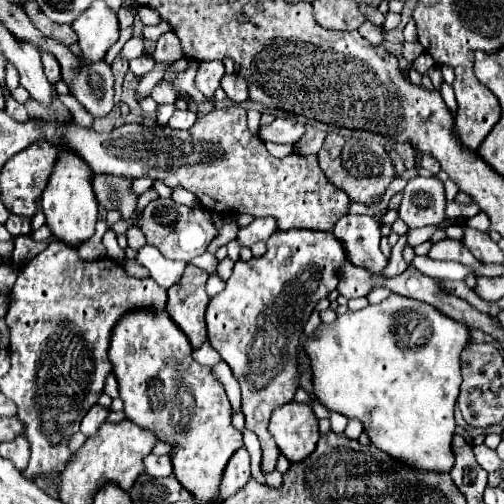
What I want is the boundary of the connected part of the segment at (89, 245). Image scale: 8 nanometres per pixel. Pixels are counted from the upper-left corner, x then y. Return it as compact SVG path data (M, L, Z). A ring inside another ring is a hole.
M99 220L97 222L97 232L95 236L89 240L89 242L84 242L78 246L79 257L85 261L99 260L103 258L105 254L105 246L103 246L103 234L105 234L105 220Z

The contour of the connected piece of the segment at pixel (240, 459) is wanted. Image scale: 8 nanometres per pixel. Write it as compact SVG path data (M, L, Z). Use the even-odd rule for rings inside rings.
M241 448L239 452L233 454L231 462L227 464L227 470L223 472L223 498L241 490L249 480L251 480L249 452L247 448Z

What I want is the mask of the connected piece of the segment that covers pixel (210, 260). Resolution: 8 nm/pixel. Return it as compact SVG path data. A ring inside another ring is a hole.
M205 252L205 254L197 256L197 258L193 258L193 260L191 260L191 264L193 264L193 266L197 266L197 268L207 270L209 274L215 274L215 268L217 268L217 258L215 258L213 254Z

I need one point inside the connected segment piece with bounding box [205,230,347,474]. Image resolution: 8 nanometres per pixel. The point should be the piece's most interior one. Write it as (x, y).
(256, 323)

